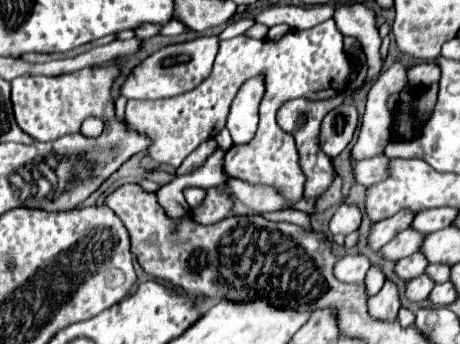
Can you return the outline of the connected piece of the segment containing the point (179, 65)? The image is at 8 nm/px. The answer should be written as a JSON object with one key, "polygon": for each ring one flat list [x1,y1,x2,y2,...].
{"polygon":[[200,36,196,40,168,44,158,52,144,58,132,74,126,76,120,94,126,98,140,98,140,100,156,100,156,98,172,98,196,88,202,80,208,78,214,56,218,52,218,36]]}

